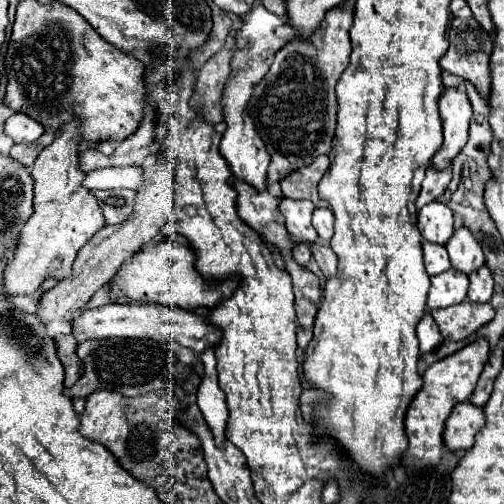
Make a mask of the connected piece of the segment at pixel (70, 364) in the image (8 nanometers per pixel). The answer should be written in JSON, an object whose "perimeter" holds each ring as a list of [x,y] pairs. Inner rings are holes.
{"perimeter":[[[69,333],[69,335],[55,335],[53,337],[55,343],[57,343],[57,355],[65,367],[65,387],[71,387],[79,377],[81,377],[81,361],[75,353],[77,349],[77,341],[75,337]]]}

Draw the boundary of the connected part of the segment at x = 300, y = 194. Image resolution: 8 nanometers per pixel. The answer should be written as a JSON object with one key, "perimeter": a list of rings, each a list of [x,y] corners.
{"perimeter":[[[319,155],[311,165],[289,173],[281,181],[283,197],[289,197],[289,199],[309,199],[309,201],[315,203],[315,207],[327,207],[327,203],[321,201],[319,195],[317,195],[317,183],[325,175],[327,167],[329,167],[329,157],[327,155]]]}

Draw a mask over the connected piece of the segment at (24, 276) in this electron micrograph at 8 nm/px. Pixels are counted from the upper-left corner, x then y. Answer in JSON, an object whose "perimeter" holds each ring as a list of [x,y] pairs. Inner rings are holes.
{"perimeter":[[[67,123],[61,135],[39,153],[31,167],[35,179],[35,199],[33,215],[19,231],[17,247],[13,259],[3,269],[3,295],[31,295],[39,289],[41,281],[55,277],[57,281],[71,275],[71,265],[77,257],[77,251],[105,225],[101,209],[93,199],[91,191],[81,185],[85,173],[79,169],[79,125]]]}

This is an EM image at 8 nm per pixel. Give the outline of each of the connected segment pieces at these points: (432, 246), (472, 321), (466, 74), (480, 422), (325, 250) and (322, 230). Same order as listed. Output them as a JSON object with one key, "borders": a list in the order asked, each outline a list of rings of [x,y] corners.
{"borders":[[[[423,241],[423,253],[425,253],[425,271],[427,275],[439,275],[447,269],[451,269],[447,249],[437,243]]],[[[463,301],[455,307],[431,311],[431,315],[447,341],[463,341],[465,337],[475,333],[481,325],[489,323],[495,317],[495,309],[491,307],[491,303],[479,305],[473,301]]],[[[453,19],[449,31],[449,49],[439,61],[441,69],[455,73],[479,89],[487,99],[491,89],[489,81],[489,55],[491,55],[491,37],[479,23],[471,19]]],[[[469,401],[455,405],[447,417],[443,429],[443,443],[449,451],[467,451],[473,447],[477,431],[485,425],[485,415],[481,407],[473,407]]],[[[307,243],[307,247],[311,249],[317,265],[323,271],[323,275],[333,277],[337,273],[337,257],[335,257],[333,249],[329,245],[317,245],[317,243]]],[[[315,209],[313,227],[317,229],[323,241],[331,241],[333,237],[333,211],[331,209]]]]}

